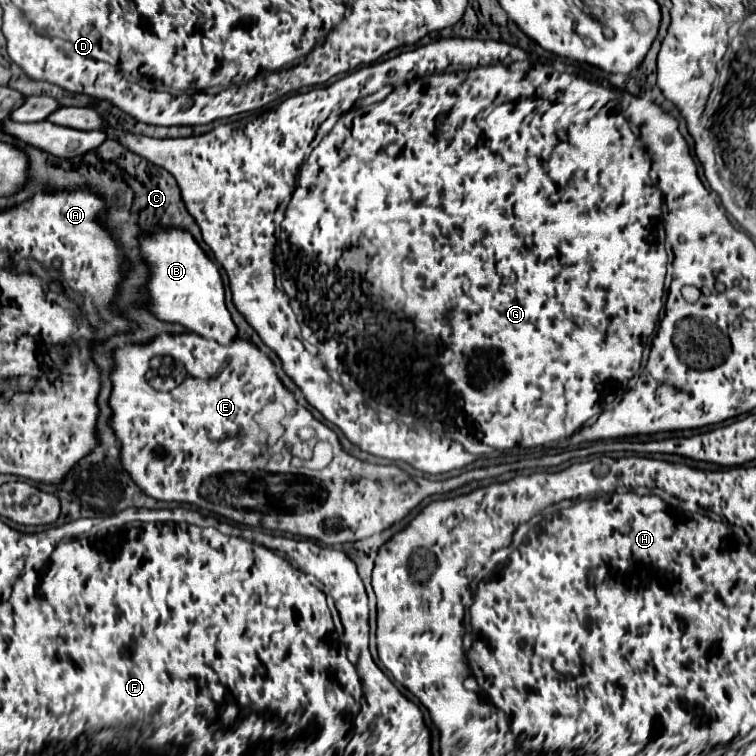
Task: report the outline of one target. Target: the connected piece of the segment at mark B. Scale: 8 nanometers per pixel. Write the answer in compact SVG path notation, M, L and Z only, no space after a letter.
M156 227L152 237L140 237L140 249L152 269L148 293L152 297L150 309L158 319L180 323L188 331L222 345L236 337L236 325L224 305L224 287L218 267L206 257L190 233Z

